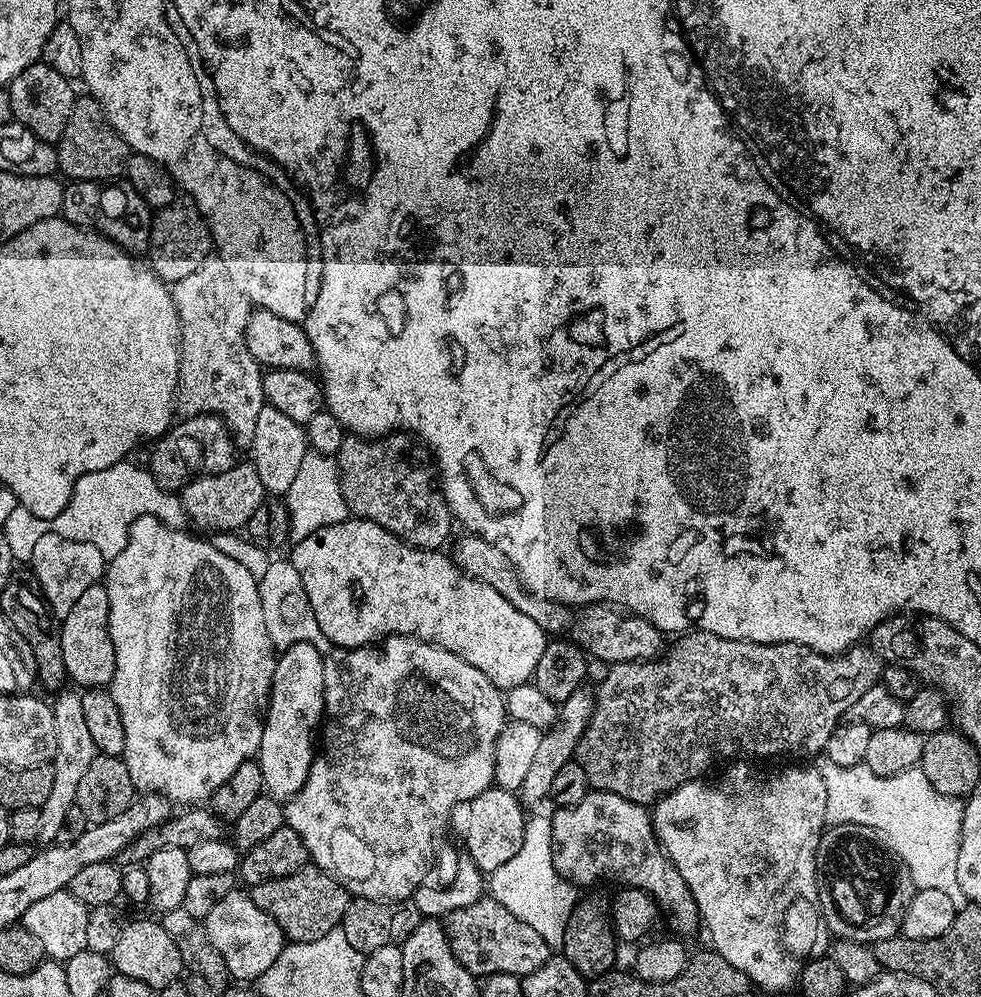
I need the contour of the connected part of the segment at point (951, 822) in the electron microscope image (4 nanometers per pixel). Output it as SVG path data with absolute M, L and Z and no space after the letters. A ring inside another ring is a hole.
M825 759L819 769L822 782L826 782L826 821L829 825L857 824L863 828L871 828L873 832L886 838L888 847L908 867L917 889L942 890L942 894L950 894L950 902L957 905L964 900L958 878L958 846L965 806L963 799L938 794L938 790L934 790L934 786L919 767L906 770L902 774L879 776L864 763L834 766L834 762Z

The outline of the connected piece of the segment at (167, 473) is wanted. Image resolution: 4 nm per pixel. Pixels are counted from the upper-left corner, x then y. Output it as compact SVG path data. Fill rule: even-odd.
M190 416L172 427L151 445L153 478L169 490L179 490L196 479L198 474L225 472L238 462L237 445L232 434L218 416ZM181 423L181 424L180 424Z

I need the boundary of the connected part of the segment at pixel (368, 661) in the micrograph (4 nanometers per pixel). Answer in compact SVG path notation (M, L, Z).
M389 636L379 645L379 647L333 647L322 660L322 687L324 689L324 721L322 723L322 739L319 741L318 751L313 755L310 774L304 776L304 785L302 786L302 790L298 790L298 794L289 796L284 804L284 818L287 827L292 828L294 834L298 834L298 838L302 838L302 842L308 851L309 861L326 874L330 874L335 878L337 882L347 890L349 897L359 898L361 900L387 900L389 902L407 901L415 894L416 887L418 887L419 884L428 876L428 867L432 864L432 851L436 848L436 831L447 822L448 815L451 814L452 808L458 807L459 804L460 807L467 805L468 801L473 800L475 796L482 794L487 790L487 788L493 787L496 778L496 775L494 774L496 743L500 737L500 731L504 729L506 723L506 709L504 707L505 693L501 691L501 689L496 688L494 682L490 682L490 678L486 678L486 674L482 674L482 670L478 670L478 666L470 666L470 662L462 662L462 658L458 658L458 654L450 654L450 650L439 648L436 644L427 644L426 641L418 640L415 636Z

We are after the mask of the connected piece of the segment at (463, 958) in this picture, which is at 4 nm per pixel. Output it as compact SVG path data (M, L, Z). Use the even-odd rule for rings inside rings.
M481 898L478 902L470 902L470 906L462 906L462 910L448 913L443 930L448 935L448 945L456 956L456 961L466 966L466 970L477 978L490 974L514 974L523 978L538 970L550 957L549 946L539 934L531 926L526 926L522 918L514 918L514 914L506 910L506 906L491 898Z

